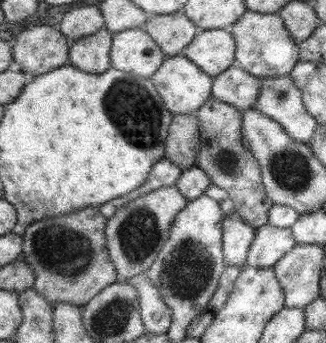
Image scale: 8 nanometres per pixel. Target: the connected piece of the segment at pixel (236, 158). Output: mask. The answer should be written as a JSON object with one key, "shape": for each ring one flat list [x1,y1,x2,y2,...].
{"shape":[[210,97,196,113,202,127,203,144,197,165,208,173,211,184,227,190,235,202,236,211,245,223,257,229,269,223,269,214,275,202,267,193,263,183,263,171,255,154,248,148,243,135,245,111,231,103]]}

